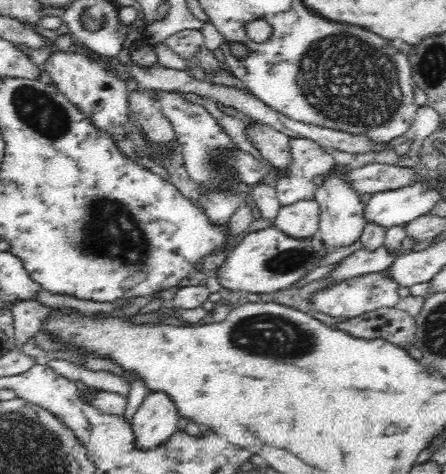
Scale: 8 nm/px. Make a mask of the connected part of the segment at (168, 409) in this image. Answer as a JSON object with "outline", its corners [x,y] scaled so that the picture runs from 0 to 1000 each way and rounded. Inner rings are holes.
{"outline":[[[368,821],[341,823],[300,873],[300,905],[309,939],[348,943],[399,907],[404,886],[399,852]]]}

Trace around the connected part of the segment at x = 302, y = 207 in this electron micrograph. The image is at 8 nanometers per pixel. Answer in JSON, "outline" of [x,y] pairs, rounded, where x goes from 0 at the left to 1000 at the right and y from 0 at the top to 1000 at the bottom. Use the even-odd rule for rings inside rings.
{"outline":[[[682,416],[648,432],[630,432],[614,460],[623,483],[664,500],[693,500],[717,487],[722,437],[709,416]]]}

